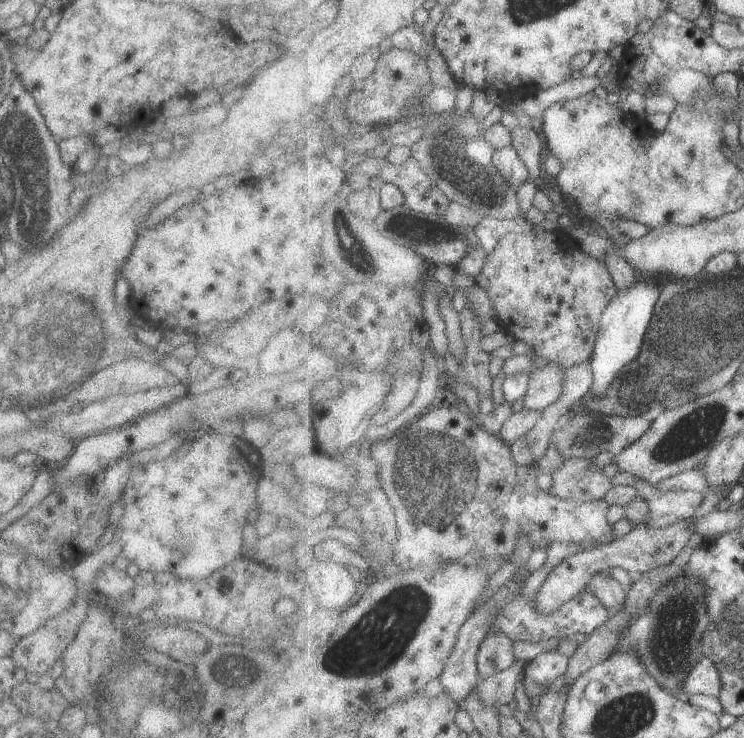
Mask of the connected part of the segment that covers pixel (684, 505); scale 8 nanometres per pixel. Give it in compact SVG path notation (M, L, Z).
M645 480L635 482L641 492L651 502L652 516L648 525L669 527L696 517L706 498L705 492L695 490L670 490L662 493L655 485Z

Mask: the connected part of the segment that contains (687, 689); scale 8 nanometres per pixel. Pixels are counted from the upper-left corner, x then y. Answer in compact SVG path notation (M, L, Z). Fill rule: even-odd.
M705 656L704 660L700 660L700 664L688 676L688 680L684 680L681 695L687 698L696 695L710 695L720 699L724 685L722 670L710 657Z

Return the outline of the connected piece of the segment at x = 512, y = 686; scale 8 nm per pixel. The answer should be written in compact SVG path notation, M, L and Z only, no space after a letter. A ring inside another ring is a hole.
M518 660L512 668L481 681L478 688L481 700L488 707L495 706L497 709L510 705L516 698L518 681L524 681L529 662L530 660Z

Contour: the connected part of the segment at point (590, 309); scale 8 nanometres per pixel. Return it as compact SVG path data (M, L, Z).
M513 227L489 254L488 264L478 278L478 284L492 300L502 330L533 346L538 355L560 362L566 369L593 360L599 334L603 330L603 313L620 294L607 261L584 252L581 243L566 231L523 232Z

